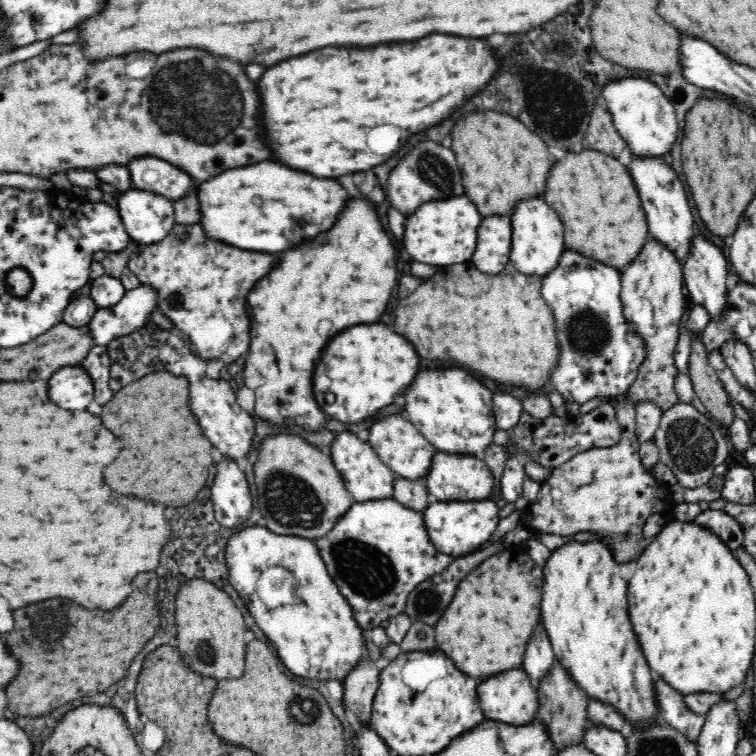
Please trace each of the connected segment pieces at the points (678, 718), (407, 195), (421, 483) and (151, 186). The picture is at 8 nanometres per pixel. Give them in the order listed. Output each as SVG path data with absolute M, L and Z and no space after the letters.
M653 671L652 677L654 677L654 685L656 685L656 701L658 701L660 719L690 742L695 742L704 726L705 718L686 708L683 696L670 688Z
M422 142L390 172L386 196L396 210L400 210L404 216L412 216L416 208L420 208L422 204L464 195L464 186L458 168L452 150L446 150L434 142Z
M396 477L393 498L404 507L422 514L432 504L425 479L412 481Z
M136 159L127 167L136 189L166 196L173 202L184 200L194 190L198 192L198 184L186 172L166 164L164 160Z

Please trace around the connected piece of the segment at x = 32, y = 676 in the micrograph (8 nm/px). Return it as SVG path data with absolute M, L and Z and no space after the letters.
M64 598L42 600L20 608L16 612L16 624L6 636L12 654L22 662L20 676L6 692L10 710L20 716L40 718L72 700L106 692L126 676L132 660L159 629L158 608L98 610L98 618L96 612Z

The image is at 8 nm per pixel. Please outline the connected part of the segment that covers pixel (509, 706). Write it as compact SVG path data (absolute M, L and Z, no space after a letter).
M520 670L520 672L506 672L500 676L494 676L478 686L480 696L480 708L484 720L492 720L509 724L510 726L528 726L537 719L539 698L536 687L531 680Z

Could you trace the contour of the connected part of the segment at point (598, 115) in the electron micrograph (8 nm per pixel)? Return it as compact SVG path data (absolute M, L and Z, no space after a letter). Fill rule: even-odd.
M602 98L594 106L582 144L586 150L596 150L615 157L620 164L630 169L631 152L627 150L626 143L615 129L611 114L607 111Z

